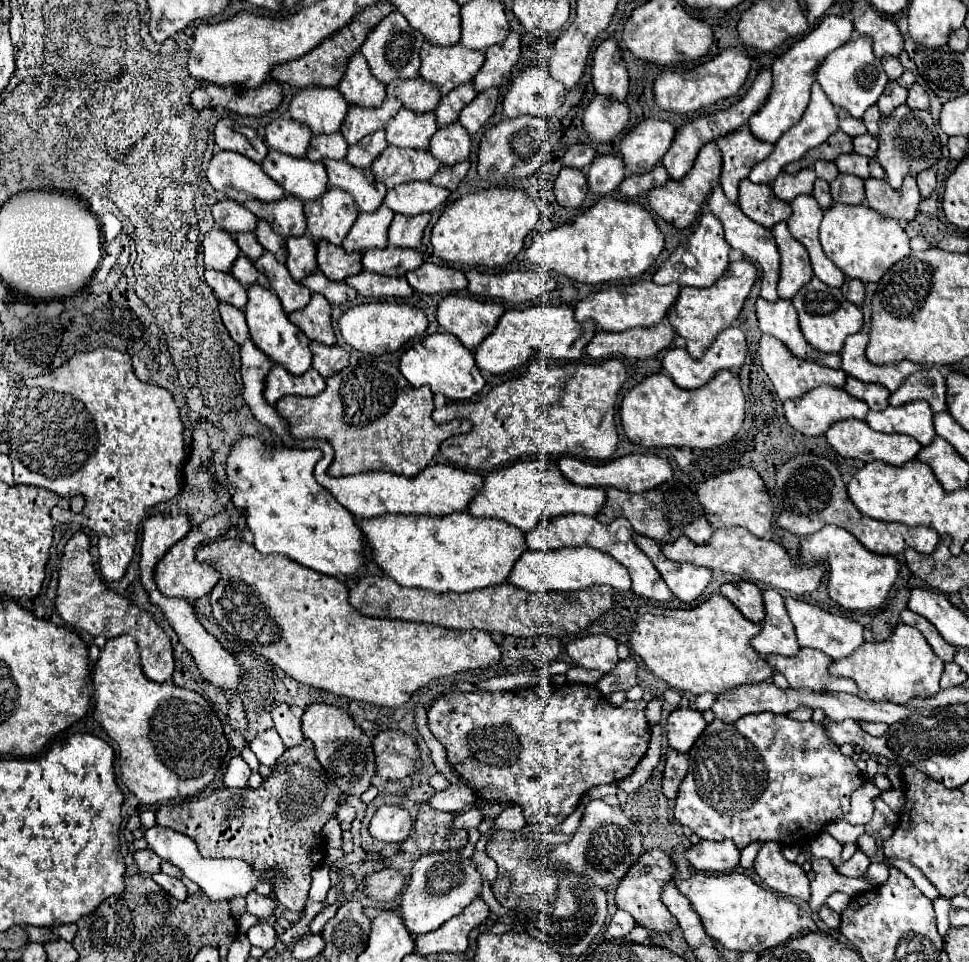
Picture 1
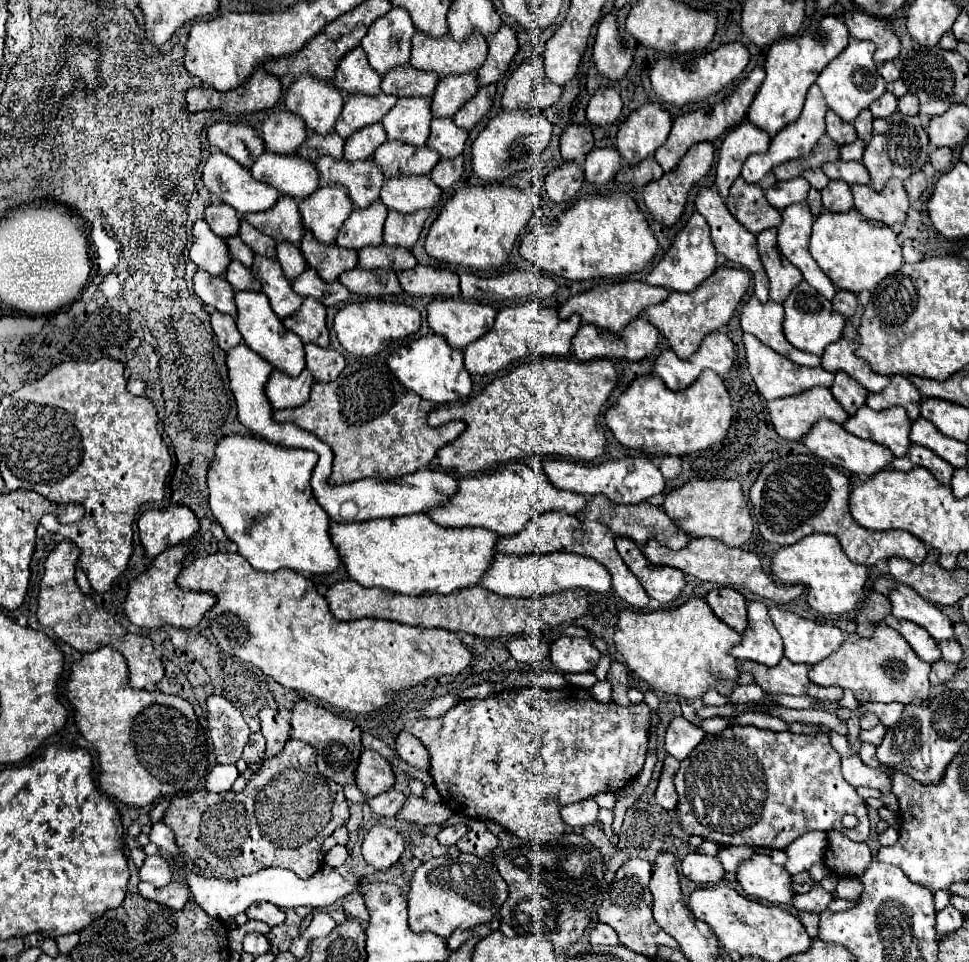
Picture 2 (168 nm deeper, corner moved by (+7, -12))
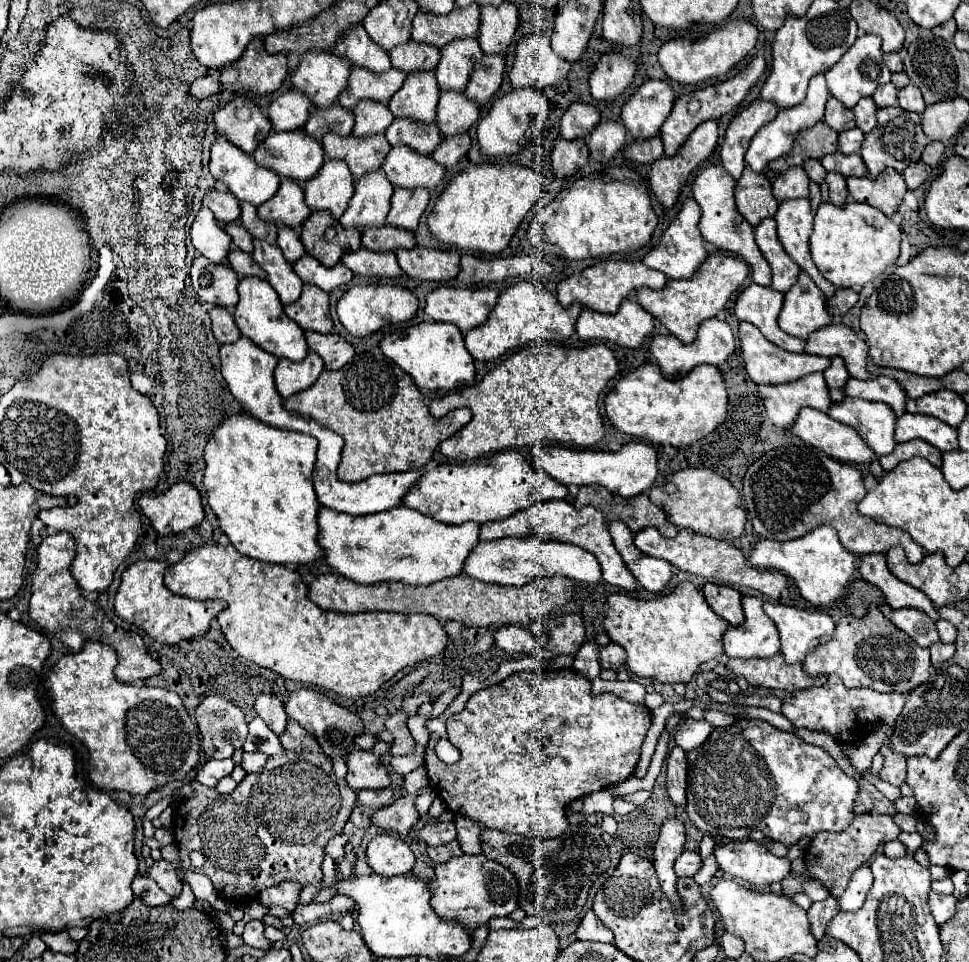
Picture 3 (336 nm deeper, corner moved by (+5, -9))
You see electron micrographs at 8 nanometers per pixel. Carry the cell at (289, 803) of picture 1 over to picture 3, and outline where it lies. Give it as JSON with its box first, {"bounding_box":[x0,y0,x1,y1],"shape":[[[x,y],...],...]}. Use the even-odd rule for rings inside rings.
{"bounding_box":[172,719,356,905],"shape":[[[288,719],[286,731],[280,735],[280,741],[282,741],[282,745],[286,747],[286,753],[280,755],[280,757],[268,757],[268,763],[266,763],[260,771],[246,775],[244,781],[234,789],[234,793],[230,793],[230,795],[220,795],[220,793],[216,793],[216,789],[202,787],[200,783],[192,783],[192,785],[194,785],[194,791],[196,791],[196,797],[178,803],[176,809],[174,809],[172,831],[174,831],[176,847],[178,847],[178,851],[180,851],[182,869],[188,869],[188,871],[190,871],[192,865],[190,865],[188,855],[190,855],[190,851],[200,851],[200,853],[206,857],[206,863],[204,863],[198,871],[204,873],[204,875],[212,881],[212,885],[214,885],[214,889],[220,893],[220,897],[226,899],[226,901],[230,901],[230,903],[246,905],[246,903],[254,901],[254,899],[256,899],[264,889],[268,889],[268,887],[272,887],[272,885],[278,885],[278,883],[282,883],[282,881],[298,881],[298,883],[302,883],[302,885],[320,883],[320,881],[322,881],[322,859],[324,859],[324,847],[326,847],[328,839],[332,839],[334,835],[342,833],[342,827],[346,825],[350,813],[352,813],[354,807],[356,807],[356,793],[350,789],[350,785],[348,785],[344,779],[338,779],[338,777],[334,775],[330,757],[328,757],[328,755],[318,747],[316,739],[310,737],[310,733],[308,733],[308,731],[306,731],[298,721]]]}

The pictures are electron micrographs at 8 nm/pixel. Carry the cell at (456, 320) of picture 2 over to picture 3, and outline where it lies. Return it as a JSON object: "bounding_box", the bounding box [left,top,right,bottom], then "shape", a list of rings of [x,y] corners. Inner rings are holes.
{"bounding_box":[426,287,498,333],"shape":[[[436,287],[426,297],[426,313],[434,321],[454,323],[462,333],[486,321],[498,301],[496,289]]]}

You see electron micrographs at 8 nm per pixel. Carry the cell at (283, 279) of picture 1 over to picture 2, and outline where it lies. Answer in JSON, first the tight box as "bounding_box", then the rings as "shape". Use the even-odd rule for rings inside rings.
{"bounding_box":[252,254,304,320],"shape":[[[256,254],[254,264],[252,264],[252,272],[256,274],[256,278],[260,278],[262,292],[270,298],[270,306],[280,320],[288,318],[290,314],[296,314],[296,310],[302,306],[304,298],[294,294],[290,282],[284,278],[278,262],[272,262],[268,258],[260,258]]]}

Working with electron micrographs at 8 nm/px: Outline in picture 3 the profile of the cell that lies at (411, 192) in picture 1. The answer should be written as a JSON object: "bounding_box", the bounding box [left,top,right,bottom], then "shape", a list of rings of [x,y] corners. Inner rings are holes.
{"bounding_box":[382,145,444,189],"shape":[[[402,145],[392,147],[386,155],[382,169],[394,187],[426,187],[434,189],[444,177],[444,165],[436,163],[430,155],[418,155],[414,149]]]}

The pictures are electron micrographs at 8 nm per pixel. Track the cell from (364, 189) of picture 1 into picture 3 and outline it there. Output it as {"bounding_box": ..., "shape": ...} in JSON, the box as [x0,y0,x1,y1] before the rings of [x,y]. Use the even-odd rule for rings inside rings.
{"bounding_box":[322,131,390,179],"shape":[[[328,131],[322,137],[324,151],[330,159],[344,159],[354,175],[354,179],[376,171],[382,167],[384,157],[390,151],[390,143],[384,133],[376,133],[370,137],[354,137],[352,133],[342,137]]]}

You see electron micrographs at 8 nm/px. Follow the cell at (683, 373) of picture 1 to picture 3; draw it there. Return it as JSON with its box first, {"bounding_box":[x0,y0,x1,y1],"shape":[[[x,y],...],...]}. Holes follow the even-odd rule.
{"bounding_box":[650,317,736,379],"shape":[[[716,317],[702,321],[700,327],[698,327],[698,337],[688,345],[682,343],[680,339],[674,339],[674,335],[670,335],[670,333],[668,335],[654,335],[654,339],[650,343],[650,351],[656,357],[662,373],[668,379],[678,379],[700,363],[722,365],[734,353],[734,347],[736,347],[736,341],[734,341],[734,333],[732,333],[730,325],[726,321],[716,319]]]}

